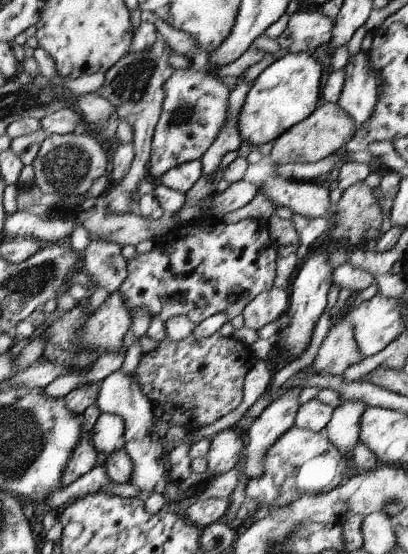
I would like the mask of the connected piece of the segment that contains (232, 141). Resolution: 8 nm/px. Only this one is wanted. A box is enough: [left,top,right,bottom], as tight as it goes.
[199,77,251,177]

